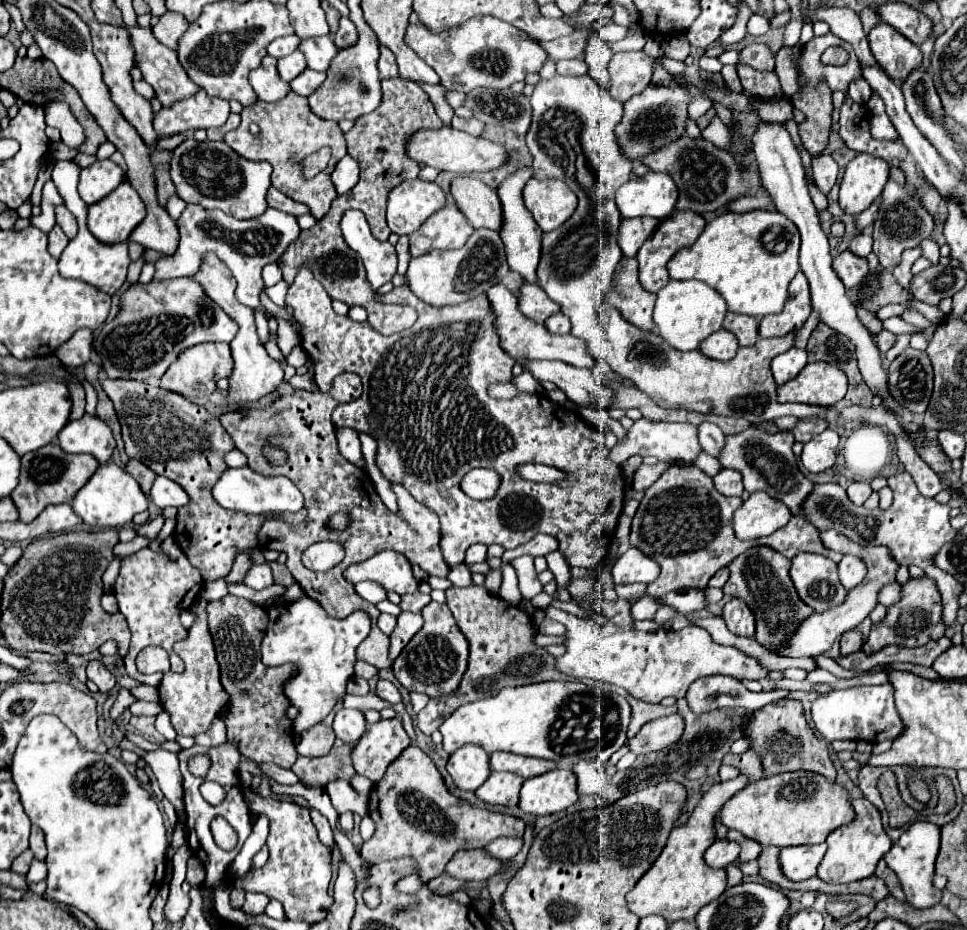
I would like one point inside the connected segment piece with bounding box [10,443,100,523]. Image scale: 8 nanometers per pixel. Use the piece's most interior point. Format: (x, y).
(48, 475)

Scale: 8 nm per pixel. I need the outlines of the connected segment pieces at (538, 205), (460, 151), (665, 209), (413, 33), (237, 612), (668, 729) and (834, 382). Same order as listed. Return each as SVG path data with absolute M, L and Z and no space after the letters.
M532 177L524 187L524 205L534 215L542 231L560 227L576 209L576 195L562 179Z
M450 125L440 129L422 129L422 131L416 131L414 135L406 135L406 155L414 159L416 163L436 167L438 171L450 171L454 175L466 175L472 171L490 171L500 167L506 159L504 147L488 139L458 131Z
M646 173L644 177L632 177L628 183L624 183L618 191L616 191L616 205L622 213L624 219L628 217L654 217L658 221L666 219L672 215L674 211L674 205L676 205L676 199L678 199L678 189L672 181L670 175L666 173Z
M474 17L462 27L446 33L430 33L422 23L410 25L406 31L406 45L424 59L440 77L448 91L470 93L478 87L506 89L516 81L524 81L528 73L540 73L548 55L538 39L530 39L514 25L506 25L494 17Z
M226 595L218 601L208 603L208 627L214 637L214 647L220 663L220 673L222 673L222 685L230 693L230 703L226 705L226 729L228 729L228 739L238 741L238 751L256 761L256 763L274 763L284 769L290 769L298 757L294 749L294 731L292 731L292 721L288 719L286 711L290 707L290 701L284 697L284 685L288 679L296 675L296 669L292 663L284 667L266 667L262 663L260 647L262 647L262 635L266 633L266 611L254 605L248 599Z
M668 715L646 723L632 739L626 741L626 745L632 753L646 755L650 751L670 747L680 739L682 731L684 731L684 719L680 715Z
M814 361L808 363L792 381L778 387L778 401L830 407L844 399L846 389L848 379L838 365Z

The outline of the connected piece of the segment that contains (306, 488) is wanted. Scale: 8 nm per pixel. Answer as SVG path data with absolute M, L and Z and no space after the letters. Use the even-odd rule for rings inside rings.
M342 373L334 379L334 387L330 393L294 391L292 395L278 397L274 403L270 403L268 407L262 407L262 409L246 407L240 411L222 413L220 423L224 425L228 435L234 439L236 449L240 449L248 457L250 469L254 469L262 475L286 475L302 491L304 499L306 499L306 507L308 507L306 521L300 527L280 529L278 535L270 535L270 531L260 531L258 533L260 547L284 551L288 555L286 565L290 567L296 583L304 589L304 593L308 597L314 597L326 609L328 615L332 615L336 619L344 619L356 609L364 609L366 613L370 613L372 631L358 645L356 657L378 669L384 669L384 667L390 667L392 661L388 659L390 639L382 631L378 631L378 625L376 625L380 611L376 605L364 601L356 593L354 585L342 577L344 569L350 567L352 563L366 561L374 553L384 551L384 549L394 549L394 551L404 553L411 565L420 565L428 575L446 577L450 569L438 547L438 543L440 543L438 515L434 511L430 511L428 507L424 507L422 503L414 501L414 497L410 497L408 491L398 483L390 485L398 497L398 511L392 513L382 503L380 495L374 491L368 473L360 467L354 467L354 463L350 463L348 459L342 459L342 455L338 453L336 437L334 437L334 423L332 423L330 415L338 403L352 401L360 393L362 393L360 377L354 373ZM276 437L284 437L284 441L272 441ZM270 443L274 443L274 447L282 447L286 451L286 455L288 455L286 465L272 465L266 459L264 447L270 447ZM336 511L348 511L352 517L350 527L342 533L332 533L324 527L326 517L330 517ZM318 541L336 541L346 551L344 559L326 573L310 571L300 563L302 551L308 545L318 543Z

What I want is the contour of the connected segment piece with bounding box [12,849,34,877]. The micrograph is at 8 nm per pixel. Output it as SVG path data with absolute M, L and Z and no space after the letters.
M26 849L22 855L18 855L18 857L14 859L14 863L12 863L12 871L14 871L14 873L20 873L22 877L26 877L26 873L28 873L28 867L30 867L32 859L34 859L32 851L30 851L30 849Z

